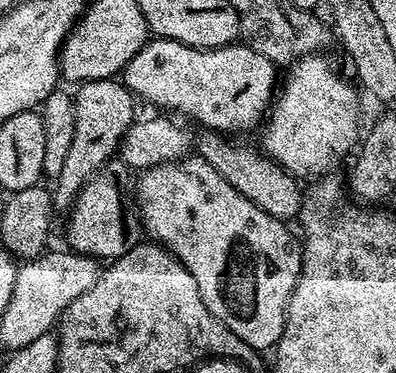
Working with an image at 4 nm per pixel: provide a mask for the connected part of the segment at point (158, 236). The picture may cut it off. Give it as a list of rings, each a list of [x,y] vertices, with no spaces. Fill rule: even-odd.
[[[185,156],[179,162],[165,162],[163,166],[151,166],[148,170],[143,171],[139,175],[140,183],[136,186],[136,198],[134,194],[134,202],[140,205],[140,218],[144,221],[145,235],[150,236],[151,241],[161,245],[165,250],[169,250],[172,255],[183,264],[186,272],[190,272],[190,276],[194,276],[194,280],[198,280],[198,292],[202,296],[202,304],[206,304],[206,308],[219,320],[223,326],[230,328],[230,332],[234,332],[234,336],[238,336],[242,340],[246,340],[246,344],[250,344],[257,352],[271,351],[276,345],[276,341],[282,336],[282,328],[284,327],[284,314],[288,310],[288,301],[296,287],[296,281],[300,275],[300,259],[302,257],[302,246],[296,238],[287,230],[285,223],[279,218],[270,216],[258,208],[258,204],[251,202],[246,196],[242,196],[242,192],[238,192],[238,188],[234,188],[227,182],[224,177],[215,170],[205,158],[199,156]]]

